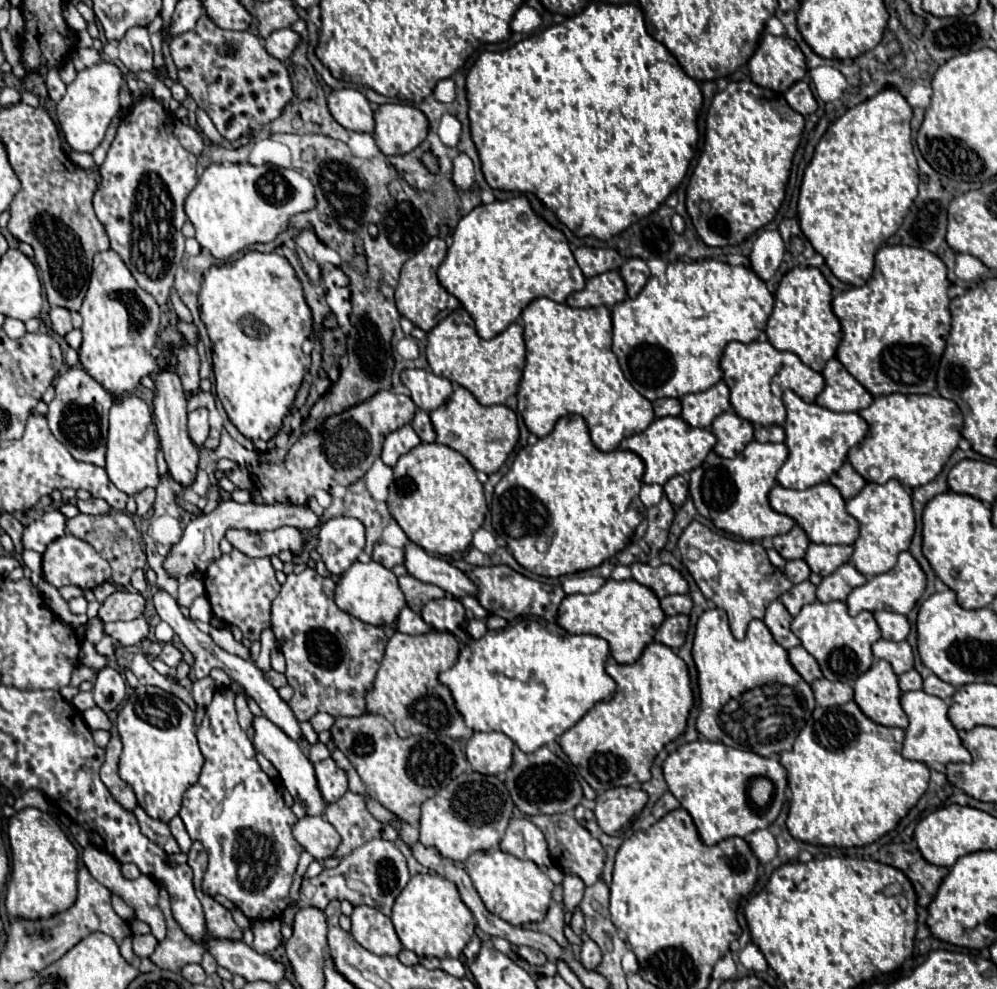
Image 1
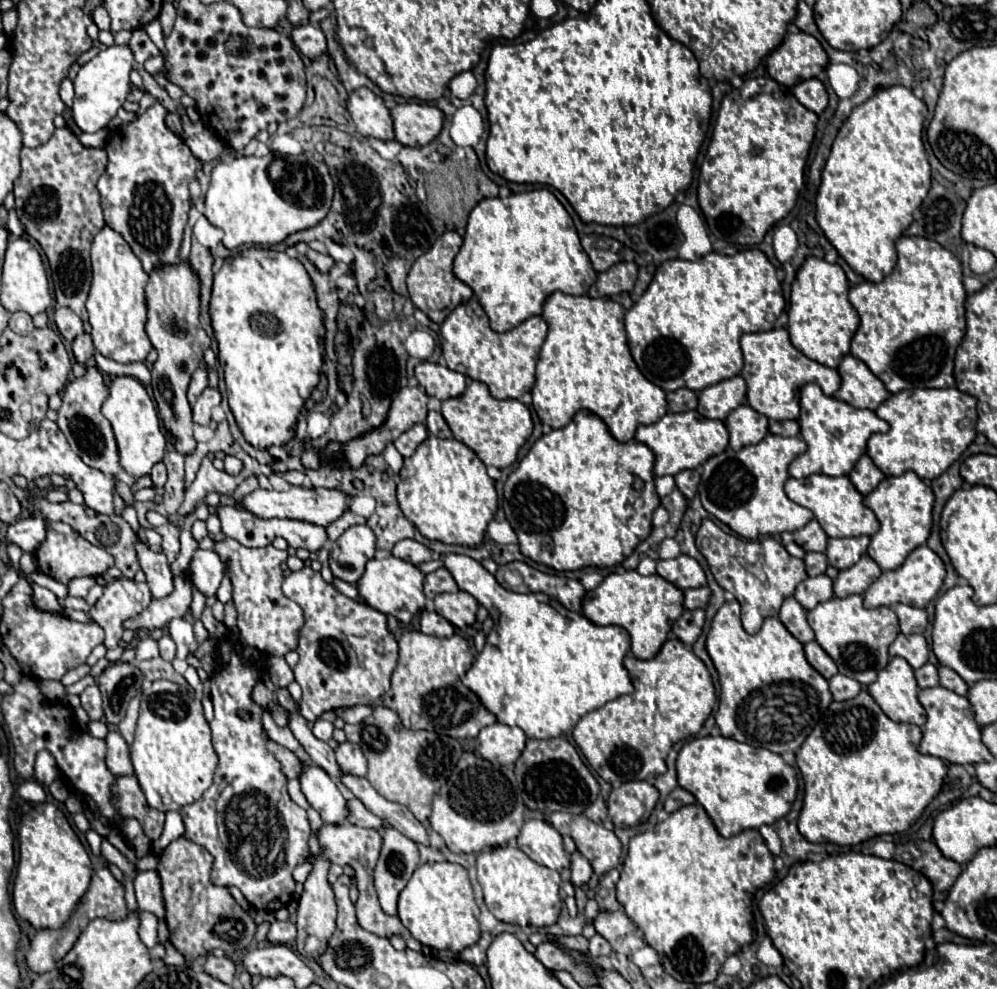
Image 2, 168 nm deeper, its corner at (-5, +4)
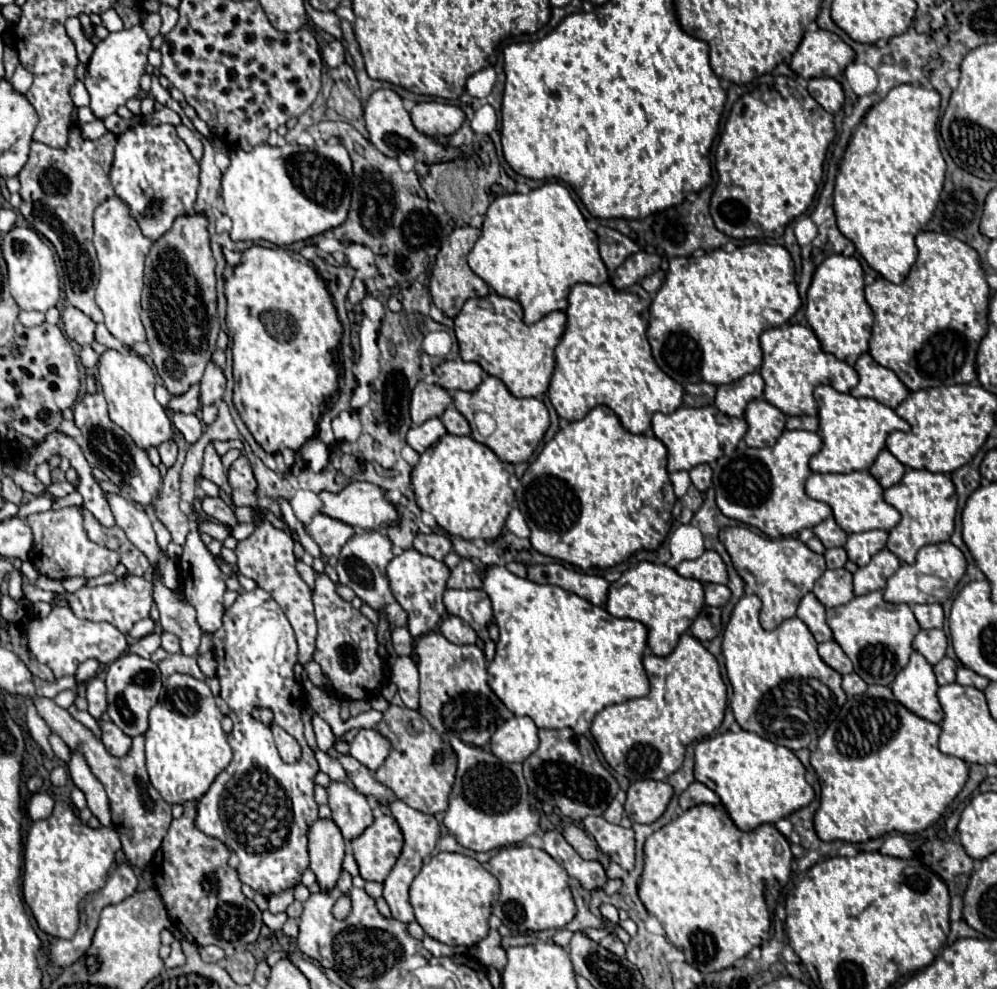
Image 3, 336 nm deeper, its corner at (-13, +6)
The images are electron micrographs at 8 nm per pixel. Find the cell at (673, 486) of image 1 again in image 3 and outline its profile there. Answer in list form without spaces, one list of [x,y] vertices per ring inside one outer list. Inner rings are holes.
[[[699,465],[699,467],[691,469],[689,475],[691,475],[693,485],[695,485],[699,491],[707,491],[707,489],[709,489],[709,485],[711,485],[711,467],[709,467],[709,465]]]

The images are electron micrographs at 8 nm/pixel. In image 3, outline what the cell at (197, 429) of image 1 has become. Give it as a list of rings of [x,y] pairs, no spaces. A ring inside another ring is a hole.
[[[209,361],[205,367],[205,375],[201,379],[201,397],[199,399],[203,405],[211,405],[211,403],[221,401],[223,393],[225,393],[225,375],[221,367]]]

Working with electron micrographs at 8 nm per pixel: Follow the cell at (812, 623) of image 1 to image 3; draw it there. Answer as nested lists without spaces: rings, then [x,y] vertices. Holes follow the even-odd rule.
[[[873,591],[855,597],[851,603],[827,609],[827,623],[831,625],[833,639],[841,645],[853,661],[855,673],[869,685],[891,685],[901,669],[907,667],[913,653],[913,639],[921,631],[909,605],[893,605],[883,599],[883,591]]]

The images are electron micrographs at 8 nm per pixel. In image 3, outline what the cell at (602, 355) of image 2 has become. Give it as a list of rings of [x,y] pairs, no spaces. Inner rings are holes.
[[[611,281],[603,285],[589,285],[577,283],[569,295],[567,307],[567,331],[561,337],[559,347],[555,349],[557,365],[549,385],[549,399],[559,413],[559,417],[567,421],[583,419],[595,405],[611,407],[623,427],[635,435],[647,433],[651,427],[651,419],[657,411],[673,413],[683,403],[683,387],[673,381],[651,355],[651,345],[647,341],[647,327],[649,327],[649,305],[651,297],[639,285],[629,289],[617,289]]]

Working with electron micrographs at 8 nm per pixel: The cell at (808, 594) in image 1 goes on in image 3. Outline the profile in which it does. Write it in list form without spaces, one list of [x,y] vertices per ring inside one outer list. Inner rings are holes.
[[[829,569],[815,583],[813,593],[827,607],[845,605],[855,597],[855,593],[853,593],[853,575],[847,569]]]

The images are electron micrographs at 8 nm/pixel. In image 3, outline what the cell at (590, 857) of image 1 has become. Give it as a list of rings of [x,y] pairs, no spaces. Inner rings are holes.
[[[587,817],[583,821],[585,831],[597,841],[605,855],[613,855],[615,861],[631,871],[635,867],[635,833],[621,825],[613,825],[603,817]]]

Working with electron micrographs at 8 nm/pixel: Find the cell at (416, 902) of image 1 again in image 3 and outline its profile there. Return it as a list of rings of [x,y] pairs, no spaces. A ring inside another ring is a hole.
[[[439,853],[431,857],[411,883],[411,905],[423,931],[447,945],[477,945],[489,933],[489,915],[499,897],[499,881],[473,857]]]

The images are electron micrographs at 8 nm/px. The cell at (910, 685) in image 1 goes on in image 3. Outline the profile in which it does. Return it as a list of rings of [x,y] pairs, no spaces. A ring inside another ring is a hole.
[[[943,657],[943,661],[939,661],[935,667],[935,675],[937,675],[937,683],[939,685],[947,685],[955,681],[955,673],[957,673],[957,665],[953,659]]]

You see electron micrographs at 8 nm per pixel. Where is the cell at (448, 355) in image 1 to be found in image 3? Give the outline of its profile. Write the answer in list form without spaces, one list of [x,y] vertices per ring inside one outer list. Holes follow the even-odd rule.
[[[489,293],[485,297],[469,299],[463,305],[461,313],[455,317],[455,335],[463,361],[479,363],[485,373],[499,377],[515,397],[539,397],[549,389],[549,381],[555,369],[555,347],[561,341],[565,323],[567,323],[567,315],[563,311],[555,311],[543,317],[541,321],[527,325],[523,321],[523,307],[519,305],[519,301],[501,297],[497,293]]]

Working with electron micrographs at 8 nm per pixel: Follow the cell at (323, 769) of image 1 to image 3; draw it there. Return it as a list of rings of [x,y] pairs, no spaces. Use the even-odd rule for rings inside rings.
[[[361,729],[351,741],[349,755],[355,757],[359,763],[363,763],[367,769],[375,771],[387,759],[389,749],[391,749],[391,743],[385,735],[381,735],[375,729]]]

